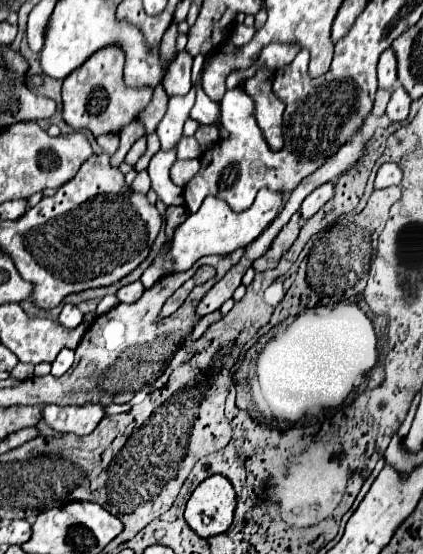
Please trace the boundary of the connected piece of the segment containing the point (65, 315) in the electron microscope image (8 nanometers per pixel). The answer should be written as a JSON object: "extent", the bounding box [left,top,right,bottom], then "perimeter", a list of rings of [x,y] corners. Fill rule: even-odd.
{"extent":[59,305,83,329],"perimeter":[[[65,305],[63,307],[63,311],[59,315],[61,325],[65,325],[67,329],[75,329],[81,321],[83,321],[83,313],[75,305]]]}

